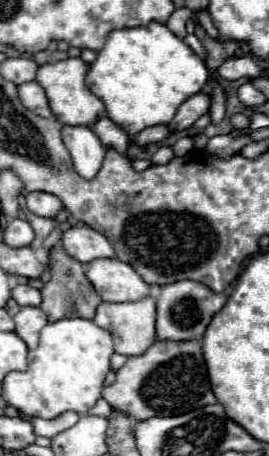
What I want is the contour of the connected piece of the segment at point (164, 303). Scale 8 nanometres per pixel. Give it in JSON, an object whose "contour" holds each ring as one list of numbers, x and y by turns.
{"contour":[[175,281,161,287,161,295,157,299,157,337,159,339,199,339,209,321,217,311,227,303,227,293,215,293,207,285,199,281]]}

